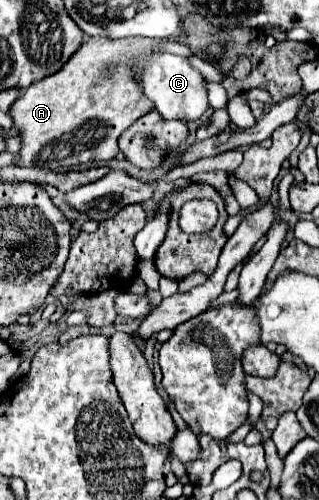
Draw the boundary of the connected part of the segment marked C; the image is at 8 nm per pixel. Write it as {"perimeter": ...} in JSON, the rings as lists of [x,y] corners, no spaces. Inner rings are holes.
{"perimeter":[[[155,54],[151,58],[145,58],[145,62],[141,62],[145,66],[143,72],[143,90],[145,96],[151,98],[155,102],[155,110],[167,118],[167,120],[197,120],[201,118],[207,110],[209,110],[209,98],[207,98],[207,88],[205,88],[205,78],[201,72],[197,72],[187,58],[175,56],[175,54]]]}

